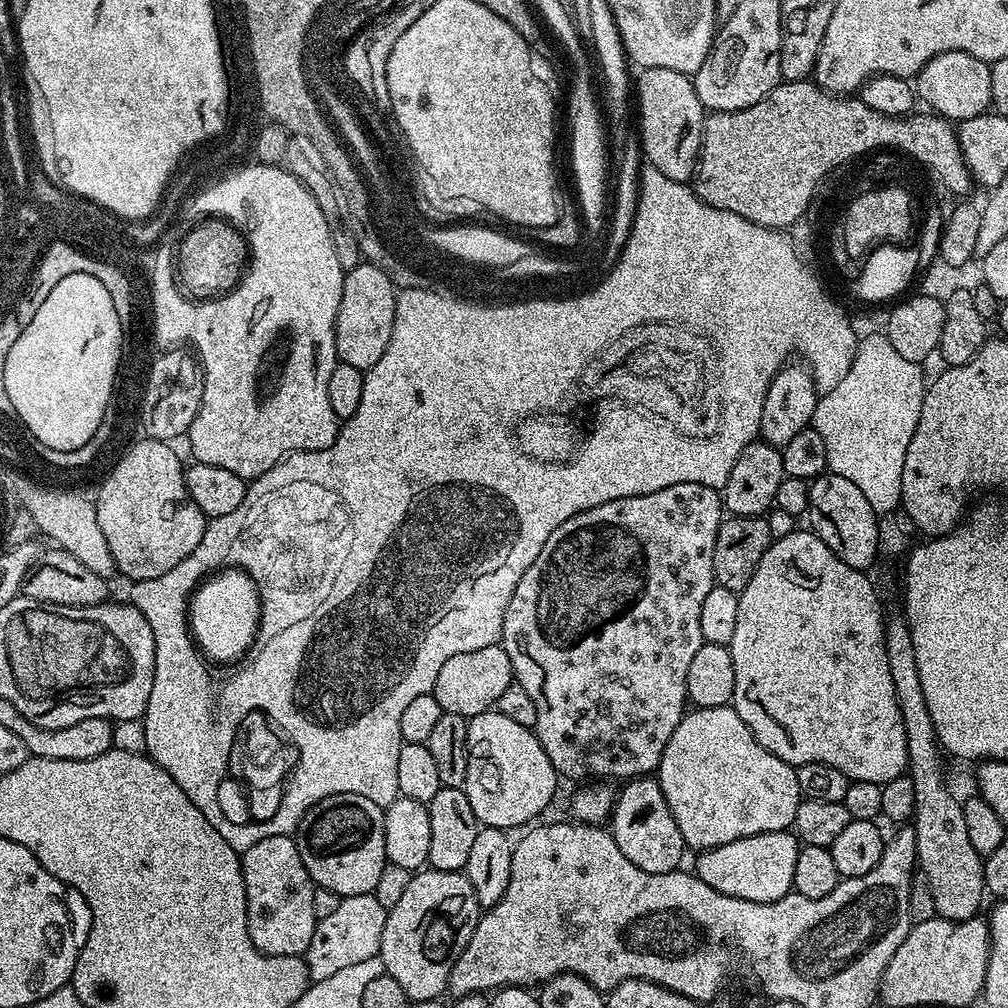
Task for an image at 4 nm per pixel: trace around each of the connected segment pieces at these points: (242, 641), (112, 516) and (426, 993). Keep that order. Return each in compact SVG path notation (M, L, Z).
M225 569L193 593L189 625L197 647L218 662L237 661L251 648L260 622L260 595L253 580L240 569Z
M140 438L133 448L124 452L124 457L108 472L108 477L100 484L100 493L94 496L98 526L102 526L102 535L110 545L112 563L117 573L129 576L129 581L146 578L162 578L166 570L174 570L182 558L188 557L202 542L206 517L202 510L190 498L184 481L185 465L180 465L171 443L163 440Z
M437 868L417 871L412 874L402 898L387 911L387 914L378 953L380 961L384 964L385 973L394 978L398 986L402 986L409 1001L435 1000L443 997L448 986L450 970L462 954L466 942L470 942L482 915L470 878L463 871L447 872Z

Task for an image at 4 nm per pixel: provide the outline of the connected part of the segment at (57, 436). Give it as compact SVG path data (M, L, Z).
M99 282L96 286L70 286L70 290L60 290L52 296L46 297L46 303L36 320L30 321L27 334L20 336L20 341L15 344L6 358L6 390L12 392L12 411L20 418L27 418L30 431L36 432L44 445L51 448L72 448L84 445L84 440L92 436L92 428L100 420L100 412L104 412L104 400L108 400L108 384L112 384L112 368L116 368L116 344L120 344L120 328L116 328L116 312L112 312L112 300L100 289Z

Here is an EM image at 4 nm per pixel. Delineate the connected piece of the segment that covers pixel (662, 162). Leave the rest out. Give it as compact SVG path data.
M661 68L643 69L639 76L640 81L634 84L634 104L640 107L638 143L643 159L651 167L662 170L666 178L691 181L696 165L700 163L706 115L696 93L693 77L686 72Z

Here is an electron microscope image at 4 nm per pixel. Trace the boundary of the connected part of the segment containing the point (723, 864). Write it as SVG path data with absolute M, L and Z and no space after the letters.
M791 831L754 834L750 838L738 838L738 842L726 842L726 846L709 848L701 851L696 860L695 875L700 877L706 886L718 890L730 898L742 898L746 902L778 902L778 898L793 891L794 865L798 863L798 854L802 844Z

